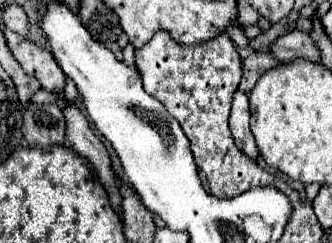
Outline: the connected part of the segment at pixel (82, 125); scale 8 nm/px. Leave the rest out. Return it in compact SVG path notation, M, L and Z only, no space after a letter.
M69 103L69 107L63 113L65 113L65 119L67 119L67 139L69 139L71 147L79 155L83 155L83 157L87 157L91 161L91 167L97 173L97 179L103 183L103 187L109 193L111 207L119 215L123 215L123 209L121 209L123 195L119 191L119 179L117 179L117 175L113 171L111 157L109 157L105 145L91 131L89 121L85 119L85 115L79 113L79 109L73 103Z

